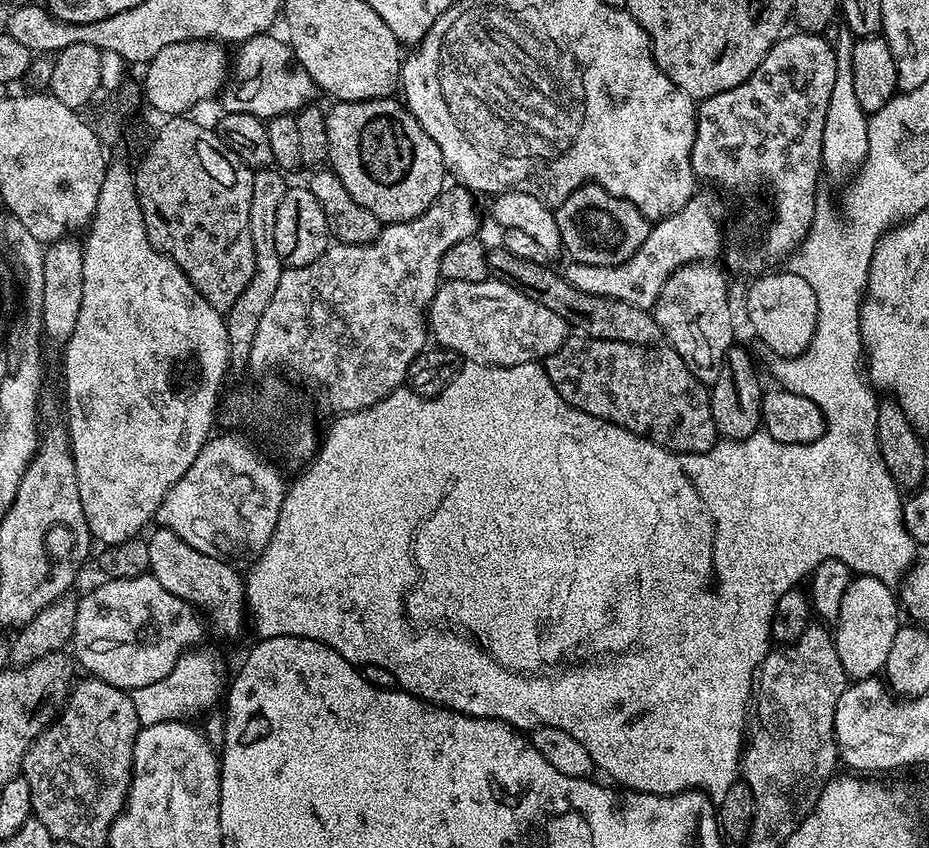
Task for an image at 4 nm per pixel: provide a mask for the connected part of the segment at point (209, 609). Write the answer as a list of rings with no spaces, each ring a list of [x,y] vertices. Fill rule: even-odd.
[[[157,527],[155,531],[153,536],[147,537],[150,550],[148,570],[152,577],[162,582],[162,586],[166,586],[170,594],[188,601],[193,606],[199,606],[211,631],[213,628],[220,636],[238,635],[244,624],[246,628],[244,576],[236,573],[232,569],[235,567],[227,559],[194,550],[194,546],[182,542],[182,538],[174,534],[174,530]]]

